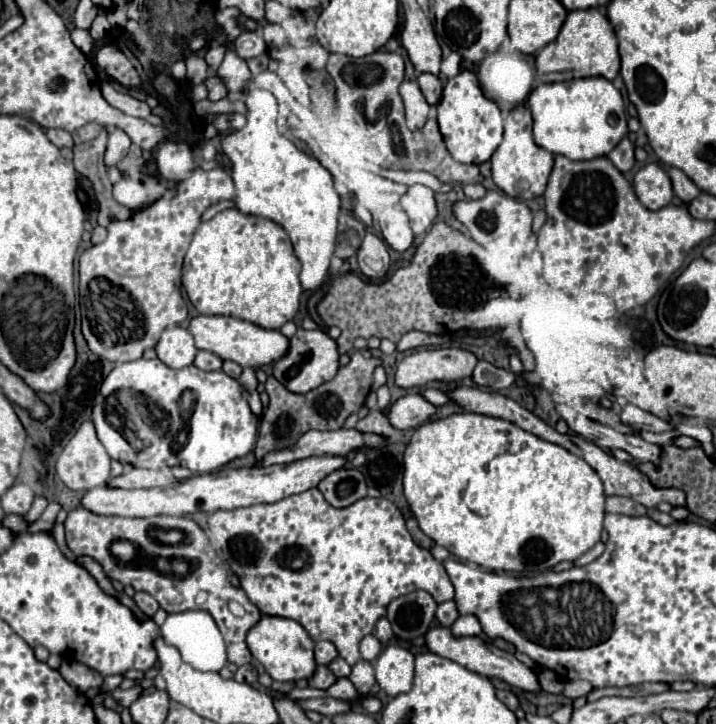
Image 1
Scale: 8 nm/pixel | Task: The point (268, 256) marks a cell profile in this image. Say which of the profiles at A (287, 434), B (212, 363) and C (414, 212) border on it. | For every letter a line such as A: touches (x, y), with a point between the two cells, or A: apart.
A: apart
B: apart
C: apart

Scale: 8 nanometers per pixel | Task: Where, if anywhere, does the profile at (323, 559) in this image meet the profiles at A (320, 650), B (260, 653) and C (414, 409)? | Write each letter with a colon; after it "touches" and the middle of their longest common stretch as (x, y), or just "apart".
A: touches (331, 642)
B: touches (294, 621)
C: apart

